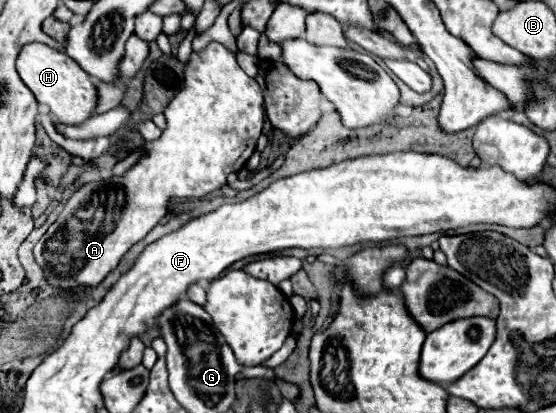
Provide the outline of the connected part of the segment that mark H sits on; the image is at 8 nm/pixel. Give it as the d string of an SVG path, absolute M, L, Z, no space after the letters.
M30 43L30 45L24 45L24 49L20 51L16 67L18 67L22 81L34 93L34 97L40 103L50 107L50 111L58 123L80 125L96 111L98 91L96 91L90 75L84 73L84 69L80 69L76 65L76 61L72 61L66 53L56 51L44 43Z

